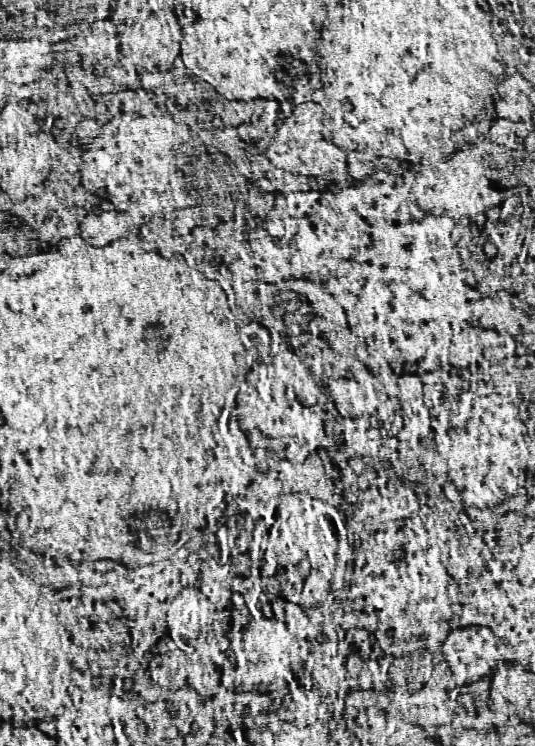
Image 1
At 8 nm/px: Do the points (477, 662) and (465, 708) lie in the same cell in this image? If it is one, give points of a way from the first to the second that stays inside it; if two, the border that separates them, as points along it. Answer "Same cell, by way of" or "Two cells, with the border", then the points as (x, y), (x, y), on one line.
Two cells, with the border (454, 687), (464, 686), (468, 683), (476, 682), (478, 679), (483, 679), (496, 666), (496, 663), (499, 661), (499, 658), (501, 658)

